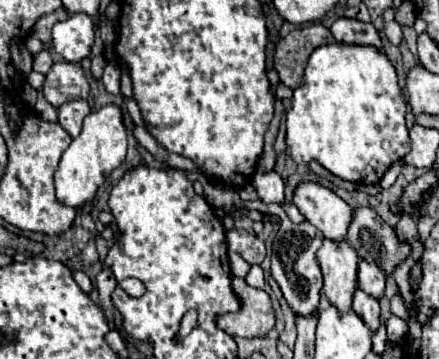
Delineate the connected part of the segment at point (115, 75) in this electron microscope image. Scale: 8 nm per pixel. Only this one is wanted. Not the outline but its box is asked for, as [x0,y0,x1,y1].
[102,63,120,95]

